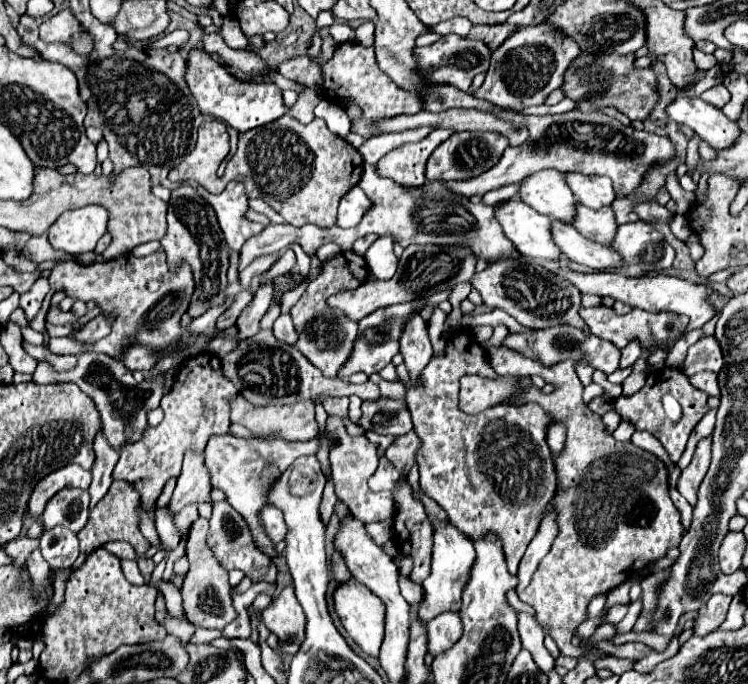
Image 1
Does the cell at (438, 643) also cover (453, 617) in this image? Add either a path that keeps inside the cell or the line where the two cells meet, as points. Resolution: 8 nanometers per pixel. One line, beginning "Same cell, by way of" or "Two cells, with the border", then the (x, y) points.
Same cell, by way of (443, 630)

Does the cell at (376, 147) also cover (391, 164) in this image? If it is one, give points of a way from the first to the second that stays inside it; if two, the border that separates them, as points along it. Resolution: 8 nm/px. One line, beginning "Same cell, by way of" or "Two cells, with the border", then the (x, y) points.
Two cells, with the border (376, 165), (391, 150), (395, 150), (395, 148), (399, 148), (403, 144), (420, 142), (431, 132), (434, 132), (436, 127)

